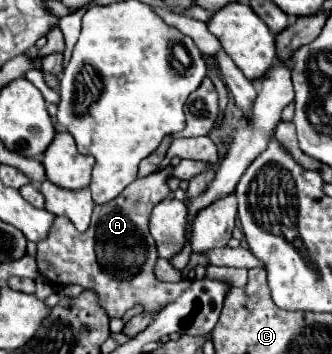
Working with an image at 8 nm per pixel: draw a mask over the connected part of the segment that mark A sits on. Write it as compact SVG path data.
M172 166L156 170L146 178L136 178L118 198L94 208L92 224L86 232L76 232L68 218L58 216L52 232L48 234L48 240L38 246L36 262L40 274L50 284L80 284L82 288L96 290L100 304L106 308L110 318L122 318L138 304L144 308L144 312L158 314L195 280L206 276L205 266L195 268L193 280L186 278L176 284L160 282L154 274L158 250L148 230L148 220L152 208L170 194L168 178L172 178Z

